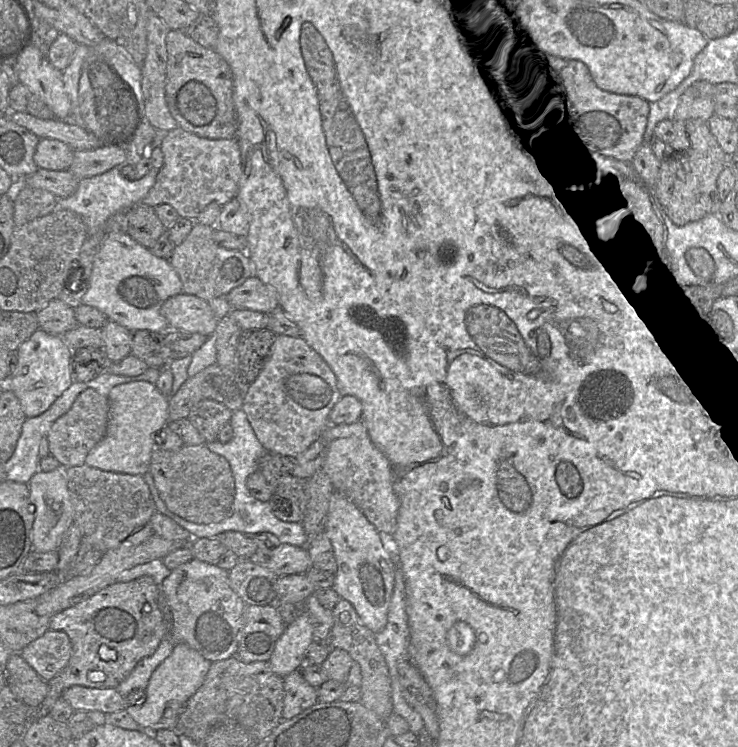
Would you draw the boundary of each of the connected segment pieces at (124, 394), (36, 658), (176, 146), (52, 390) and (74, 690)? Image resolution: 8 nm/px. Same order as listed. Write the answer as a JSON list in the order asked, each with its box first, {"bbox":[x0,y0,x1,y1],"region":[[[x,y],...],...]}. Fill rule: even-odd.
[{"bbox":[86,381,169,475],"region":[[[135,381],[111,389],[108,396],[109,418],[105,437],[86,457],[86,464],[104,471],[143,475],[149,472],[156,448],[155,437],[169,420],[169,396],[163,395],[155,384]]]},{"bbox":[19,630,72,682],"region":[[[48,630],[19,654],[45,682],[49,682],[68,664],[72,645],[65,632]]]},{"bbox":[141,127,241,221],"region":[[[177,127],[168,132],[160,132],[158,146],[160,146],[163,153],[163,166],[157,174],[155,184],[142,199],[141,204],[153,208],[158,205],[168,204],[176,210],[179,217],[195,221],[210,203],[223,206],[232,199],[237,198],[241,176],[241,153],[236,138],[207,139]]]},{"bbox":[6,330,74,418],"region":[[[36,330],[19,348],[16,370],[10,375],[6,388],[16,395],[27,418],[41,415],[56,401],[74,381],[72,350],[61,336]]]},{"bbox":[61,686,127,714],"region":[[[72,686],[63,691],[61,698],[67,701],[74,711],[98,711],[111,714],[124,711],[127,701],[116,689],[93,689]]]}]

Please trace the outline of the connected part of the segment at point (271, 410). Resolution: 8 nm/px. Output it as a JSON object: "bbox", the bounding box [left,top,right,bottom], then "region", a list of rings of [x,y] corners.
{"bbox":[242,335,342,459],"region":[[[275,335],[270,353],[257,378],[246,387],[242,409],[259,442],[266,451],[295,459],[329,424],[329,414],[342,395],[337,379],[323,358],[301,337]]]}

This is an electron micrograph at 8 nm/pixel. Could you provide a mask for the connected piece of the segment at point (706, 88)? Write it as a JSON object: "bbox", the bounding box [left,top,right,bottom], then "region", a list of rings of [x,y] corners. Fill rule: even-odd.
{"bbox":[672,81,715,121],"region":[[[696,81],[680,96],[672,121],[700,119],[707,121],[714,114],[715,85]]]}

